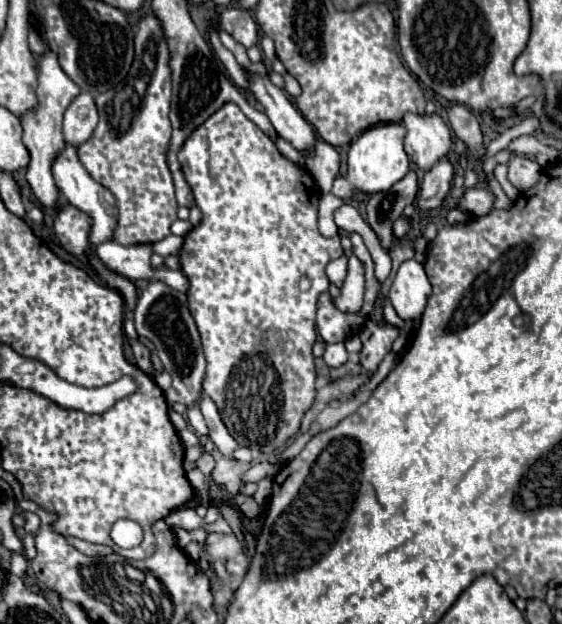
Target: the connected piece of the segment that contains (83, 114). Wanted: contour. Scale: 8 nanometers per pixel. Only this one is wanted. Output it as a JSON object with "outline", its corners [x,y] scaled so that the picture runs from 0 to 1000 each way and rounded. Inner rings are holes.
{"outline":[[[142,149],[114,181],[114,226],[117,232],[142,236],[153,229],[174,197],[174,178],[164,152]]]}

